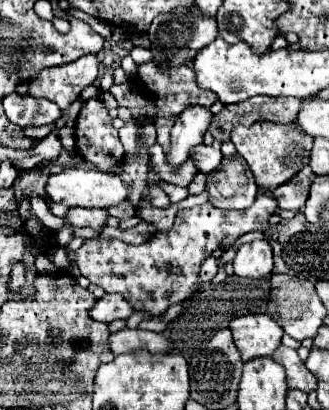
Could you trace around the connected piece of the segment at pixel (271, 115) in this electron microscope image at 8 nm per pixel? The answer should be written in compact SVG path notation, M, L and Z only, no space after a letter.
M251 97L243 103L223 105L223 109L213 115L209 131L213 139L225 143L231 139L231 131L237 125L253 125L257 121L273 121L273 123L293 123L297 121L297 113L301 109L301 99L283 97Z

